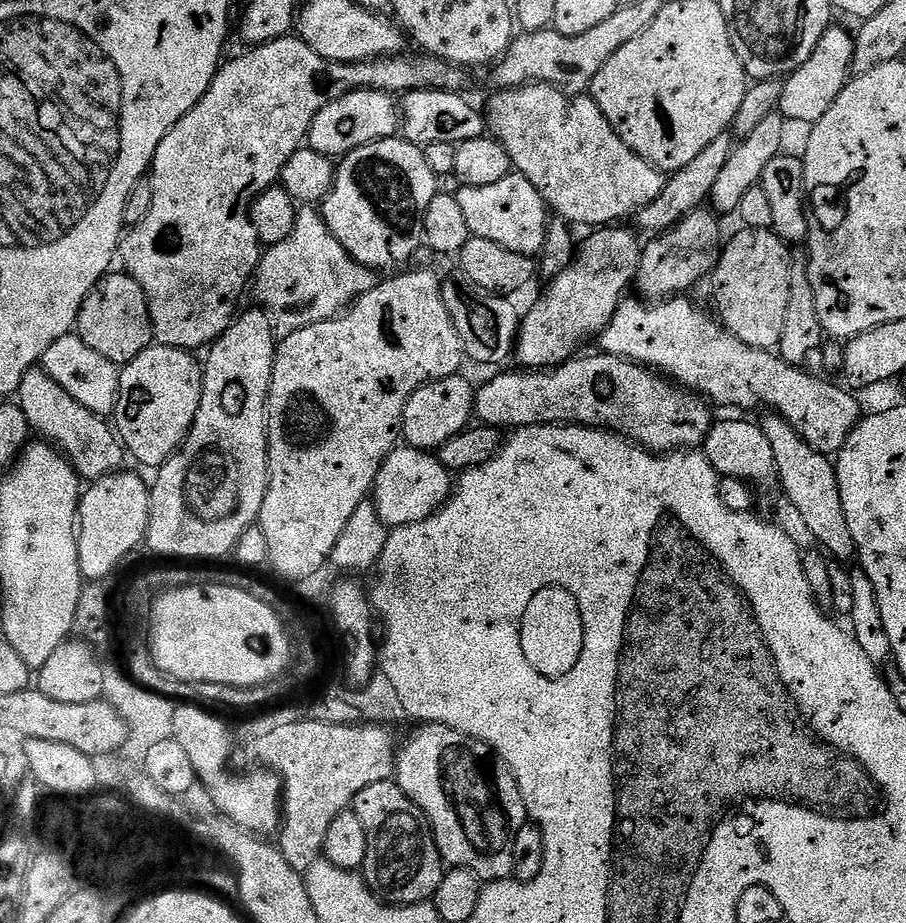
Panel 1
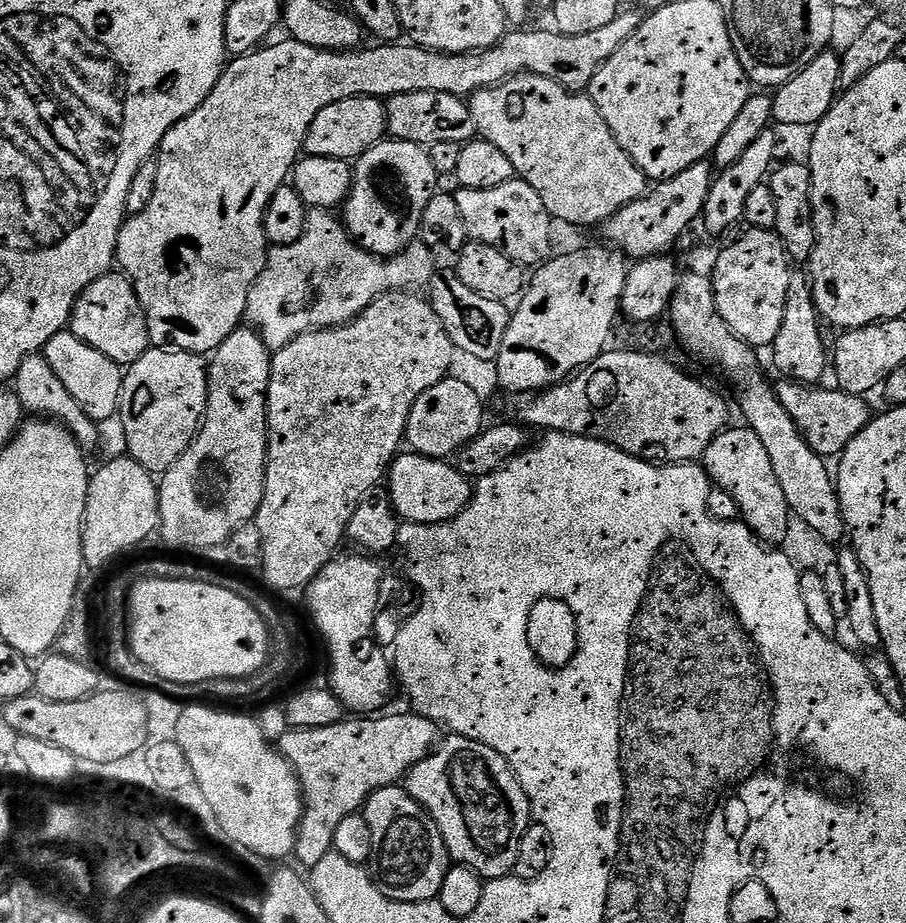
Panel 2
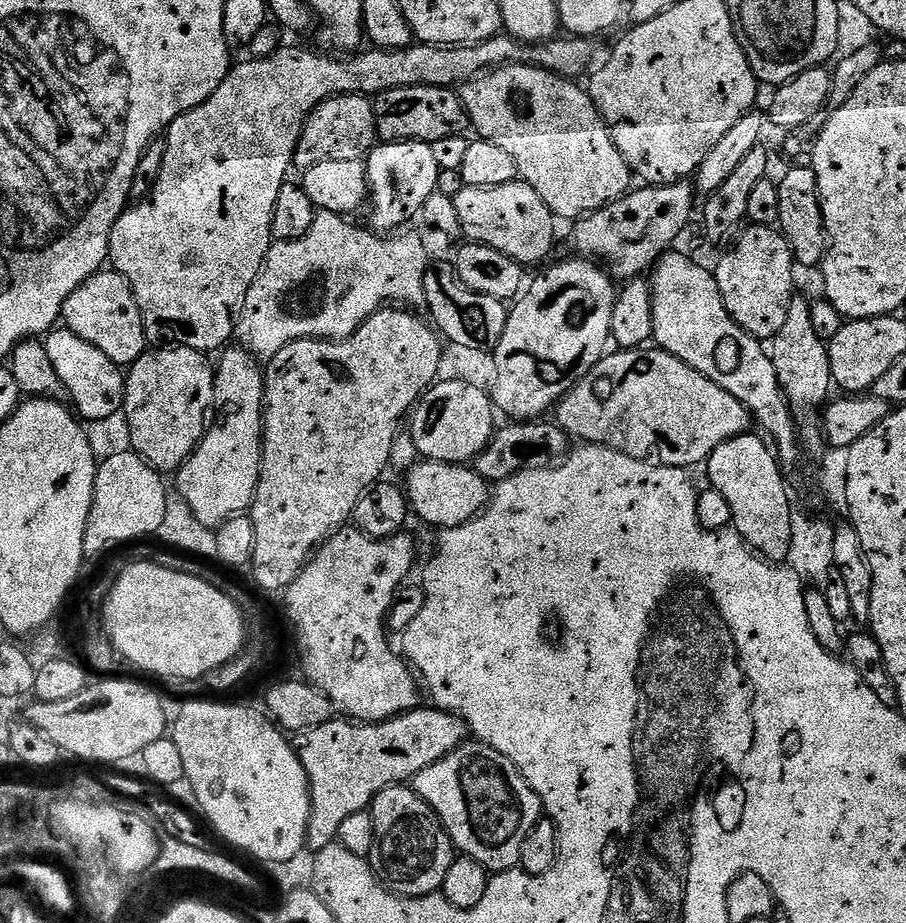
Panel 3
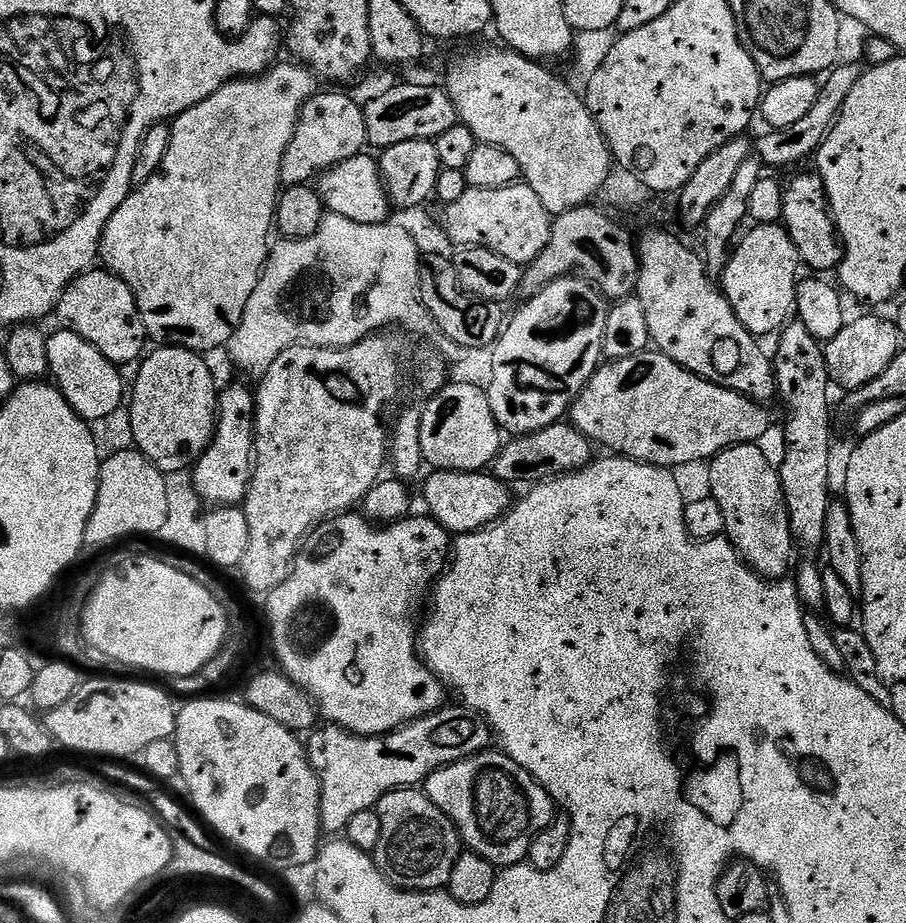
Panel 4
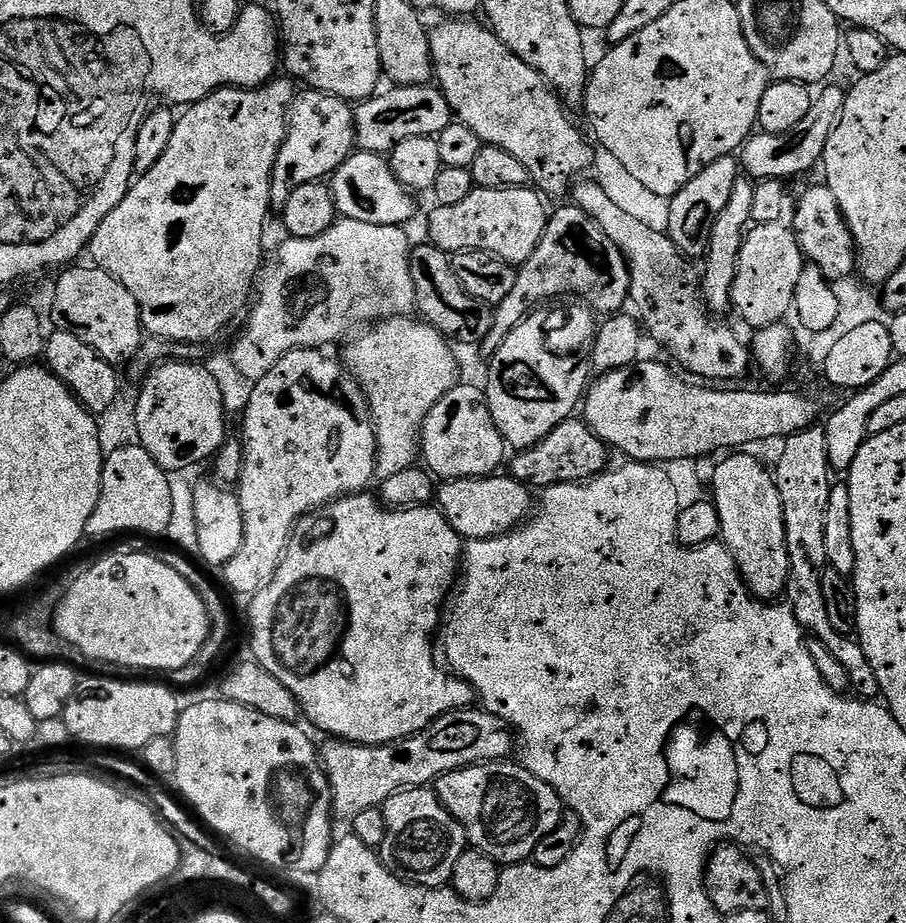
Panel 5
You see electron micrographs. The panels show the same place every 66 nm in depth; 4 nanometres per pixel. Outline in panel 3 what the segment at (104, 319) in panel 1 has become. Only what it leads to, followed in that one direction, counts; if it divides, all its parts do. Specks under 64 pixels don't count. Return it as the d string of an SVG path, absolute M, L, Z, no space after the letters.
M101 270L86 278L74 294L64 303L63 327L70 329L78 338L86 338L106 358L115 364L131 366L149 347L148 335L144 332L144 319L140 313L138 302L134 298L134 290L122 273L115 270Z

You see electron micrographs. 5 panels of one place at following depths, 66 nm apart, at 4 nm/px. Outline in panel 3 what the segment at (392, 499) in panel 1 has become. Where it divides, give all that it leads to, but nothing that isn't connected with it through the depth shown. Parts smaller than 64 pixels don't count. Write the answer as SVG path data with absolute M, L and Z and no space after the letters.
M425 459L419 463L409 470L408 481L402 484L415 519L417 516L422 523L429 524L435 530L457 528L470 522L488 505L489 481L480 477L475 467Z

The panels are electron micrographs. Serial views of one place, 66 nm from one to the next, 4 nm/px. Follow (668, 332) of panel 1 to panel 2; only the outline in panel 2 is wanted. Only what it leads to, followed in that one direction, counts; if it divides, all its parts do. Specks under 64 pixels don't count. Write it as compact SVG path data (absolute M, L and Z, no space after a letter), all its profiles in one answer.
M780 382L775 385L776 398L782 402L788 414L797 424L804 440L820 457L836 458L840 453L862 434L862 430L874 418L874 411L863 396L855 396L849 392L842 392L813 386L797 384L795 382Z

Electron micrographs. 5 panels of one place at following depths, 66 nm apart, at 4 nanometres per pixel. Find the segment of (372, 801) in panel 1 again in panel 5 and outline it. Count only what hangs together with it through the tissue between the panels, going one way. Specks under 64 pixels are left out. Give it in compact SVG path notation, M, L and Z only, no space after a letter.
M431 787L406 788L395 792L383 804L386 818L386 842L378 850L380 861L385 864L399 880L407 880L409 884L420 884L424 888L443 888L454 874L454 866L458 858L466 851L468 835L462 825L455 820L442 806L435 791Z

